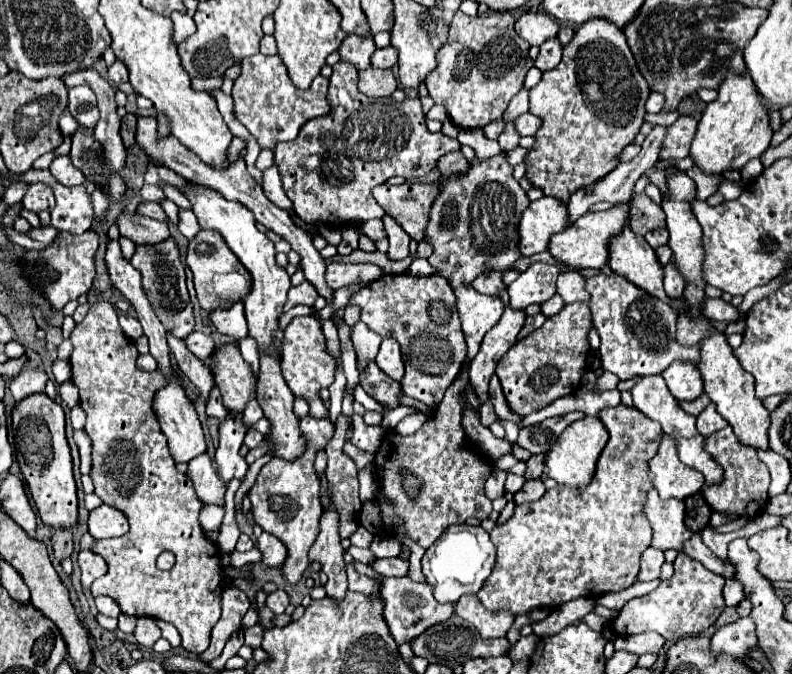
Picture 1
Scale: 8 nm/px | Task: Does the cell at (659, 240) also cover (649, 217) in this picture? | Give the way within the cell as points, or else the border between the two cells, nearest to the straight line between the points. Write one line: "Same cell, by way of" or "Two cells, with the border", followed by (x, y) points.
Two cells, with the border (645, 237), (645, 234), (647, 234), (647, 232), (650, 232), (651, 230), (666, 227)

